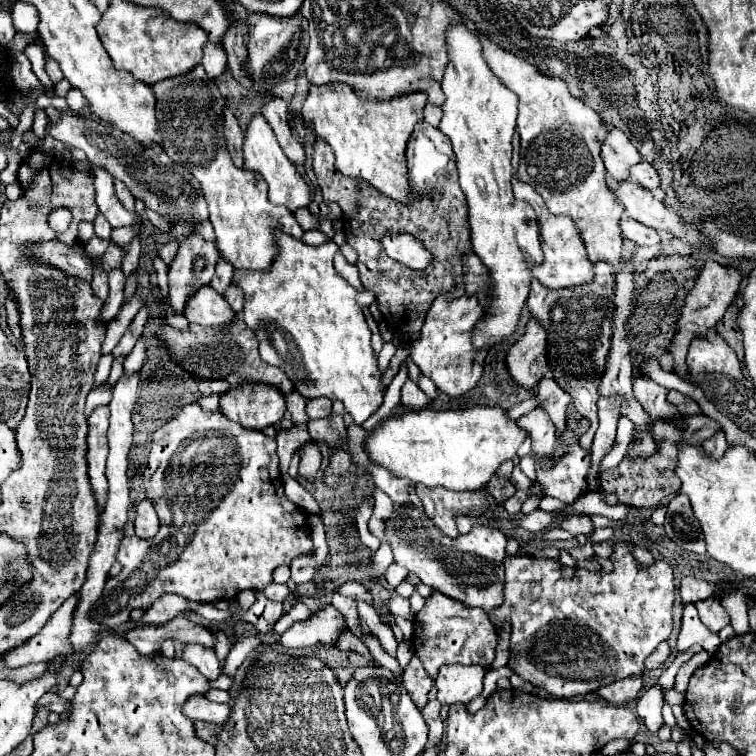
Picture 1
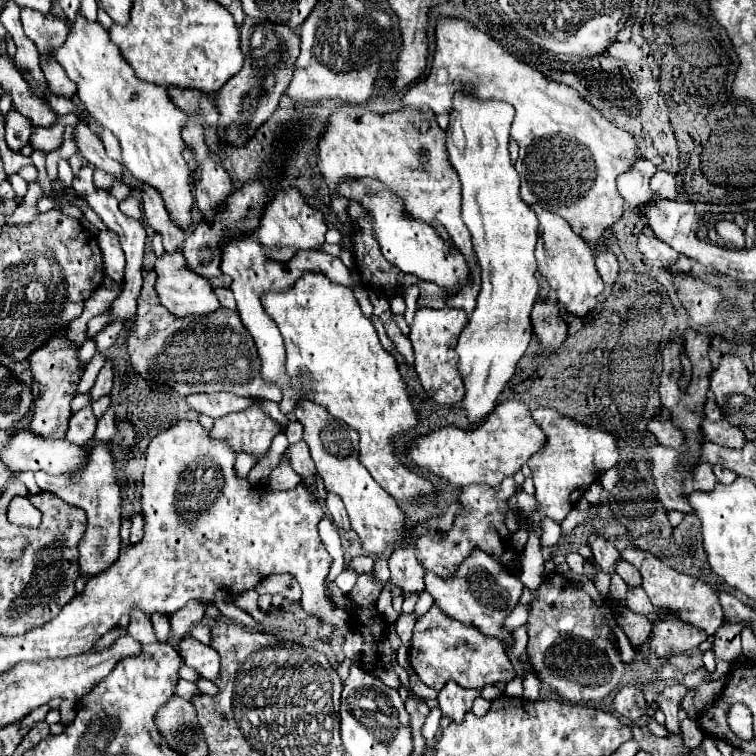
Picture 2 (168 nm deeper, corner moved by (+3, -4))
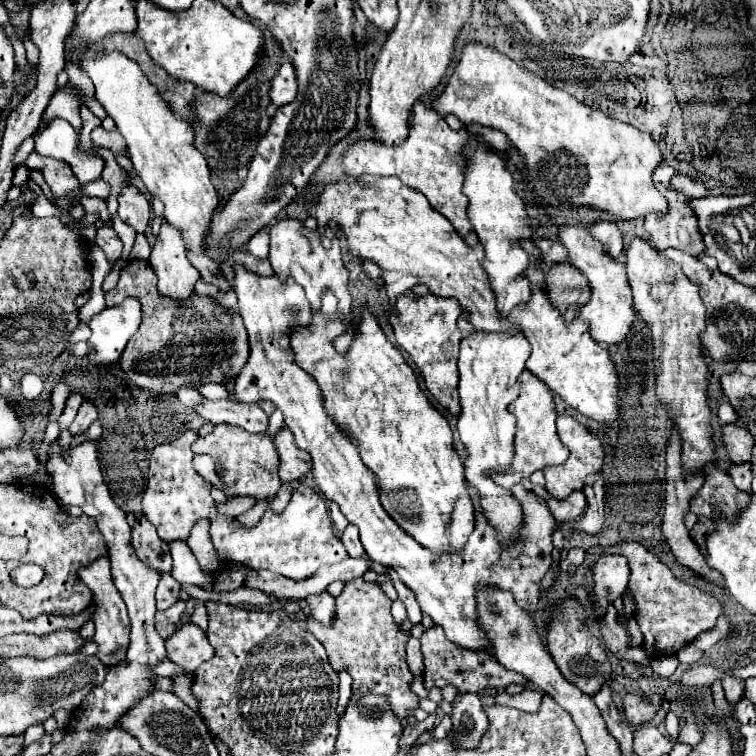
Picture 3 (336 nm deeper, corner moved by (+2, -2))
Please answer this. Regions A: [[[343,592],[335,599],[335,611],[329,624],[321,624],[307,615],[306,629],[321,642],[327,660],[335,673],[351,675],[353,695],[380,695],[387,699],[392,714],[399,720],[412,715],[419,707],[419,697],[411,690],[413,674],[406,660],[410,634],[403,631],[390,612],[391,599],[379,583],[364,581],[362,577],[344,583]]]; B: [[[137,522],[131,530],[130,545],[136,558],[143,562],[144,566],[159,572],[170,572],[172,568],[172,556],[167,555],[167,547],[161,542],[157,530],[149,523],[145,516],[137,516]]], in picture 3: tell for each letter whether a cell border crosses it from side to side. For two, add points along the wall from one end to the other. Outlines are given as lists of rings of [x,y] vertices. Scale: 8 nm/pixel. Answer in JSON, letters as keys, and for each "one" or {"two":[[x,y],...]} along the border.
{"A":"one","B":"one"}

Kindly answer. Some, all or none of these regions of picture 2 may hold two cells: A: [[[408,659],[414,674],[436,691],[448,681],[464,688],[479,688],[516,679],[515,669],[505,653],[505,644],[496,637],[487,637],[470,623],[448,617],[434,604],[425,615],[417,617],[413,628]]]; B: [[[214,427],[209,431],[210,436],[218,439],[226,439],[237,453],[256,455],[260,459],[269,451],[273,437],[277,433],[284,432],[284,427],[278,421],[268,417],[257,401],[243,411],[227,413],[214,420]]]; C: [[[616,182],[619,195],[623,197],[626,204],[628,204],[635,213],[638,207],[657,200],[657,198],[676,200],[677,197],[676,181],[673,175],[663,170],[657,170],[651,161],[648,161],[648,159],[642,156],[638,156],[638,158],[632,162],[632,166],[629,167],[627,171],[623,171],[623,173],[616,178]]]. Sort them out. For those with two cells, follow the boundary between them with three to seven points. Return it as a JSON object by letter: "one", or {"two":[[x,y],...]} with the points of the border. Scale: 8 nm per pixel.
{"A":"one","B":"one","C":{"two":[[656,169],[648,181],[648,186],[657,197]]}}

